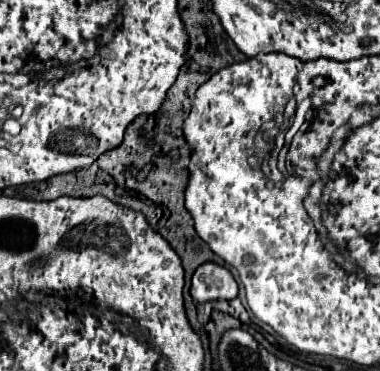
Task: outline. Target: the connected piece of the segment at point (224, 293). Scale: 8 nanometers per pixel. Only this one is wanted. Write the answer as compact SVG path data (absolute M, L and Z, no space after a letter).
M206 262L200 264L192 276L192 288L190 294L196 302L208 302L208 300L232 300L238 294L238 284L228 268Z

